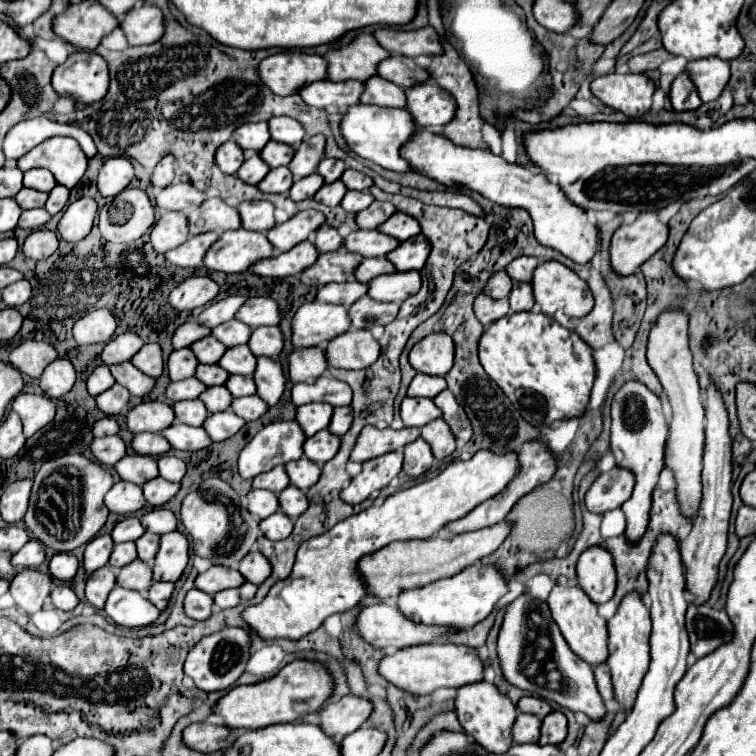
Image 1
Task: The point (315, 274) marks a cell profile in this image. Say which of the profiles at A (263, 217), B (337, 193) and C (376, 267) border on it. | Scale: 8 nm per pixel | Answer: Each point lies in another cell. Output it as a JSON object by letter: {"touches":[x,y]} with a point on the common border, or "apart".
{"A":"apart","B":"apart","C":{"touches":[356,267]}}

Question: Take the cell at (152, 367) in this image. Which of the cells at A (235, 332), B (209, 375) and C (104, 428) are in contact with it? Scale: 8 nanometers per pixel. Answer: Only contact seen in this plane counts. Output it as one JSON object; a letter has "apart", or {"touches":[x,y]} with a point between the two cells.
{"A":"apart","B":"apart","C":"apart"}

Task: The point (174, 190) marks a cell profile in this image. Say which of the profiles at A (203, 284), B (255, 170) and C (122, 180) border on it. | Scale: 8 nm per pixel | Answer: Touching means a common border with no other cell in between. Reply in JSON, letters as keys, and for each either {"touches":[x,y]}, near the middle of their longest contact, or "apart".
{"A":"apart","B":"apart","C":"apart"}

